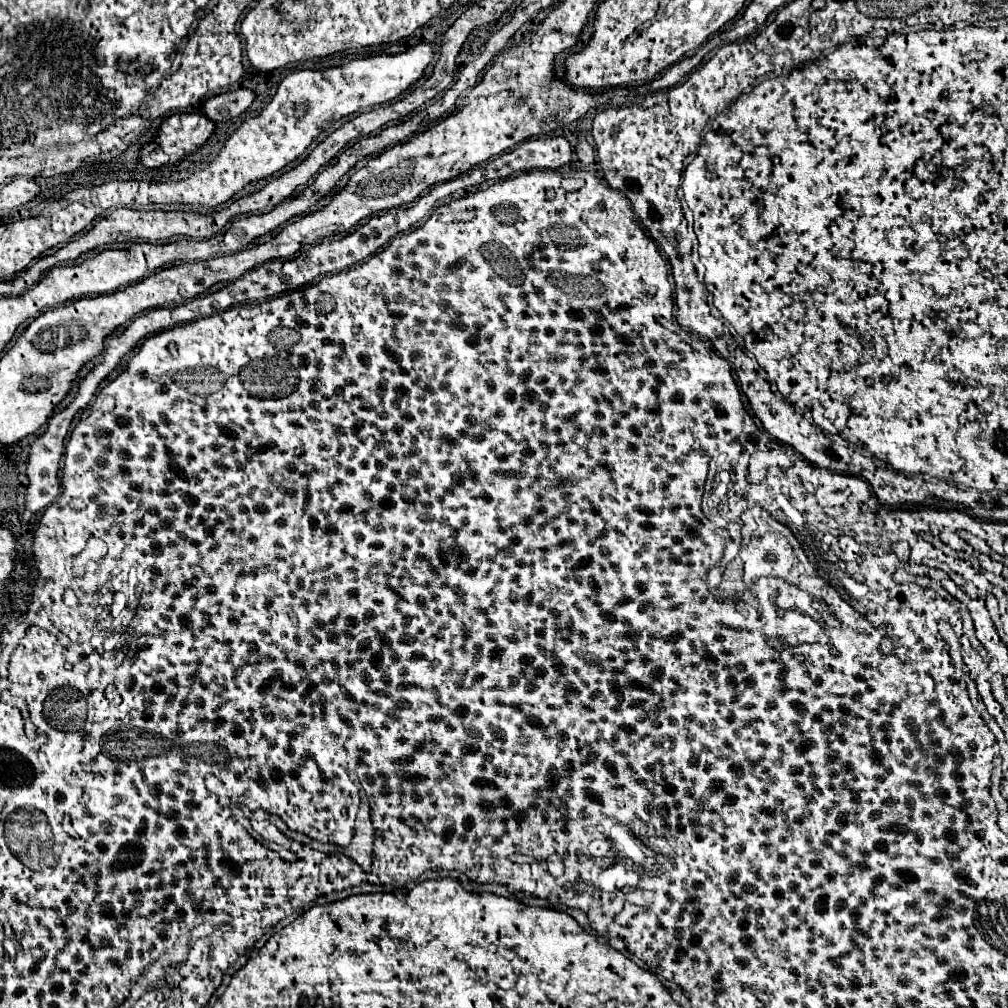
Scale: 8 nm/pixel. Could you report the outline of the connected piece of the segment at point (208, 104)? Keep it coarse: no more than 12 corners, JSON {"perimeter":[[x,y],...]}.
{"perimeter":[[245,88],[205,100],[209,120],[237,118],[255,94]]}

